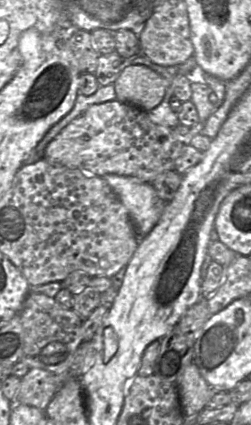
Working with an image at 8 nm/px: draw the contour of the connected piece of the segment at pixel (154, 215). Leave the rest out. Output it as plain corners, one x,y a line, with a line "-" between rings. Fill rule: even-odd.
107,174
102,178
112,188
127,209
138,236
141,237
149,234
158,223
166,205
166,202
158,196
154,187
150,183
142,182
133,177

